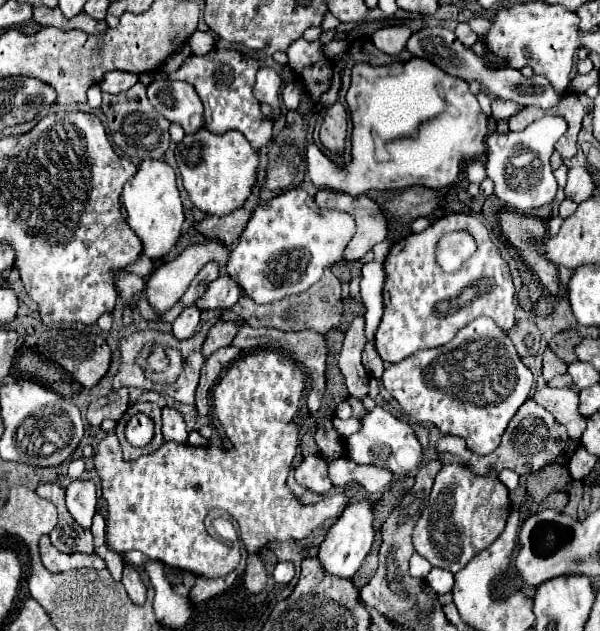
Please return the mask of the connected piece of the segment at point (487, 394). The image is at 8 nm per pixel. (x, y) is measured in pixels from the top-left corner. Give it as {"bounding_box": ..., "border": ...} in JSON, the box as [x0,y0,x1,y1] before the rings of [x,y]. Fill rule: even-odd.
{"bounding_box":[382,317,532,455],"border":[[[488,317],[468,323],[444,347],[418,351],[388,365],[382,375],[386,391],[410,417],[434,423],[442,433],[464,437],[478,455],[488,455],[500,445],[510,419],[528,399],[532,379],[530,369],[520,361],[508,335]]]}

